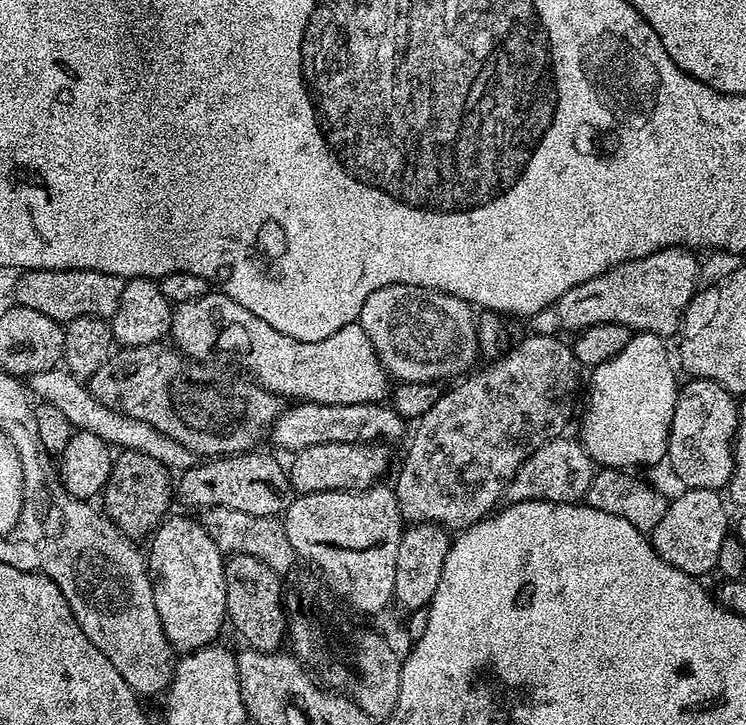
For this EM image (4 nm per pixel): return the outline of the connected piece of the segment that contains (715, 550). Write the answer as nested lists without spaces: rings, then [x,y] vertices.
[[[684,488],[677,500],[669,503],[662,522],[654,526],[650,539],[654,550],[670,566],[682,570],[697,578],[704,578],[707,572],[717,571],[718,554],[722,551],[722,542],[730,536],[730,516],[724,509],[726,500],[717,490]]]

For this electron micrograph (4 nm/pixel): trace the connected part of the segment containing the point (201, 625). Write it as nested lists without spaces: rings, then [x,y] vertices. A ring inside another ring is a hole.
[[[169,515],[167,518],[160,521],[160,527],[155,532],[151,533],[150,541],[152,540],[152,549],[147,549],[146,559],[148,562],[148,574],[152,578],[152,589],[154,590],[154,607],[158,610],[158,618],[162,618],[162,630],[166,634],[166,638],[173,646],[177,653],[185,654],[193,652],[196,649],[205,648],[211,645],[216,635],[223,630],[224,624],[226,628],[226,574],[224,566],[226,563],[225,553],[218,550],[218,546],[214,546],[214,538],[210,538],[210,534],[205,530],[203,523],[199,519],[191,520],[188,516]]]

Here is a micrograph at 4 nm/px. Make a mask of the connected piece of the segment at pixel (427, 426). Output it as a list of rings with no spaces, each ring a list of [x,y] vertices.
[[[528,336],[506,352],[489,368],[473,371],[467,378],[453,383],[449,392],[441,391],[438,402],[415,425],[416,433],[408,444],[404,465],[394,483],[401,521],[409,525],[438,524],[449,530],[463,530],[478,523],[501,503],[508,483],[518,474],[522,462],[538,446],[546,446],[546,442],[565,435],[564,427],[576,408],[576,391],[582,373],[571,343],[563,344],[556,336]]]

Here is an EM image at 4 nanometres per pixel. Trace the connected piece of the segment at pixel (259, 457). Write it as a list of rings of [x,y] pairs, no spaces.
[[[261,450],[235,456],[218,456],[193,463],[178,476],[178,496],[192,508],[207,510],[226,506],[255,516],[279,517],[294,499],[287,467]]]

